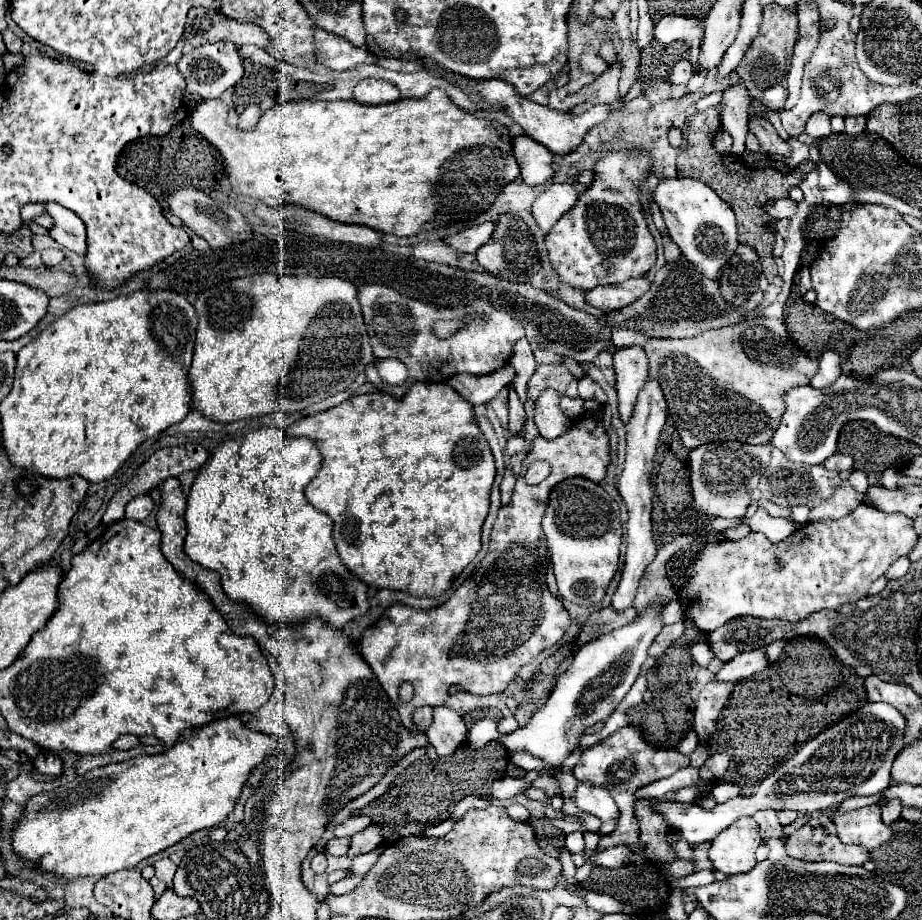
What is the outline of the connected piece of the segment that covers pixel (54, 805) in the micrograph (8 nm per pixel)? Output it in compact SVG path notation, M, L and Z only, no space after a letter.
M239 716L221 718L201 726L197 734L179 740L163 754L137 756L119 764L107 764L77 776L73 782L67 782L53 792L33 796L25 808L23 820L15 828L13 848L21 858L33 860L43 866L43 870L55 872L67 880L79 876L107 876L111 872L133 868L141 860L173 846L185 836L223 822L237 806L251 770L269 756L283 756L279 738L251 730Z

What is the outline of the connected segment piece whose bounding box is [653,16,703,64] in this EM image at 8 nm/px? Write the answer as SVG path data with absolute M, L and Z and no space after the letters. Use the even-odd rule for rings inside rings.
M667 16L661 18L654 26L654 37L660 42L668 44L673 40L683 40L689 46L689 61L694 64L699 56L701 44L701 26L703 20L693 17Z

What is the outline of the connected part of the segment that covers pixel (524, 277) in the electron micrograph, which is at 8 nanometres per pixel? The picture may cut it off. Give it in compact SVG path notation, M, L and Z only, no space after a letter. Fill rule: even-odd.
M499 214L493 236L489 238L489 242L479 246L475 258L487 272L507 278L511 282L529 282L529 278L541 270L541 258L531 230L523 220L511 214Z

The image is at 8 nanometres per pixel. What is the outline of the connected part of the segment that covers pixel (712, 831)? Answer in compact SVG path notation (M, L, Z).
M759 786L759 790L752 796L737 796L729 800L729 802L725 802L725 804L717 804L713 810L705 810L705 808L701 808L697 804L679 804L679 802L677 804L675 802L661 802L661 804L655 804L655 806L665 816L667 824L671 828L677 828L689 844L711 842L719 832L723 832L729 824L733 824L735 820L739 820L742 816L752 817L755 811L759 810L775 810L775 808L771 808L775 804L765 798L765 786Z

